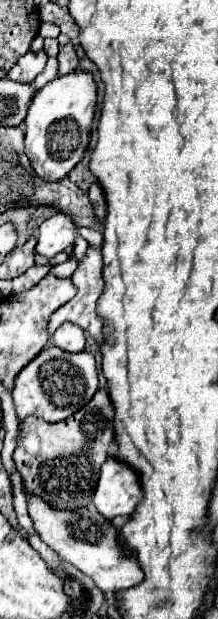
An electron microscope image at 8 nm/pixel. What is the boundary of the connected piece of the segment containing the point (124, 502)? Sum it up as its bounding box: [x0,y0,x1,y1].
[95,456,143,520]

